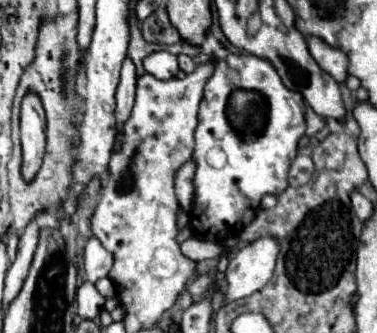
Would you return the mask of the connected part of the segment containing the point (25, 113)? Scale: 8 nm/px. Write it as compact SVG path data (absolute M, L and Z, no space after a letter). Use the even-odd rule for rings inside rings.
M28 94L22 102L20 128L22 128L22 178L30 182L42 166L46 146L44 108L40 106L36 94Z

